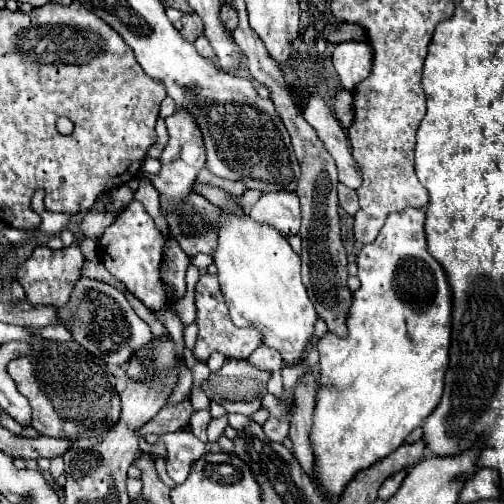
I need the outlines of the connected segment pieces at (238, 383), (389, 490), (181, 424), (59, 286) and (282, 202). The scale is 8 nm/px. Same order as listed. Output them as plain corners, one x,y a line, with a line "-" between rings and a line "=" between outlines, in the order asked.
227,358
225,364
213,372
223,380
223,398
227,404
227,412
239,414
253,414
261,408
261,400
267,394
267,382
271,378
269,370
259,370
249,360
241,358
=
399,470
397,474
393,474
393,476
389,476
383,484
381,484
381,490
379,490
379,498
383,498
383,500
389,500
397,490
399,490
399,486
401,486
401,482
403,482
403,478
405,478
405,474
407,474
407,470
=
189,400
165,406
147,424
143,424
143,428
137,430
137,436
145,438
149,434
167,434
167,432
183,430
187,428
191,414
193,414
193,408
=
77,244
63,248
63,250
51,250
49,246
37,246
33,254
27,258
27,262
17,272
17,282
27,292
27,302
31,304
47,304
47,306
63,306
69,302
69,294
79,280
79,270
85,264
85,258
=
265,192
253,206
251,216
259,222
275,226
281,234
291,236
299,232
301,208
295,192

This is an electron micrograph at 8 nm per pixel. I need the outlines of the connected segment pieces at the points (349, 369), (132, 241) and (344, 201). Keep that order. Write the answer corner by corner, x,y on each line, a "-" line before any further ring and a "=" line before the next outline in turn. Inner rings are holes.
407,208
401,212
393,212
389,214
385,226
381,228
379,236
371,242
365,244
359,254
357,254
357,266
359,266
359,280
361,286
359,290
353,292
353,304
349,308
349,316
347,316
347,336
337,336
333,332
325,332
319,342
317,342
317,350
319,350
319,388
317,388
317,400
315,400
315,414
313,414
313,426
311,426
311,448
315,452
315,468
313,468
313,480
319,486
321,494
325,498
331,500
339,500
345,486
355,478
357,472
373,466
379,458
389,456
391,452
395,452
405,436
423,424
423,418
427,418
435,406
441,400
443,394
443,374
447,370
447,360
449,360
449,338
451,338
451,290
447,284
447,276
441,268
441,264
427,252
427,242
425,242
425,228
423,228
423,220
425,220
425,212
419,208
=
131,200
127,208
123,208
117,220
103,232
99,244
99,260
105,268
125,284
125,288
137,296
149,310
157,312
167,306
167,288
161,278
161,262
165,250
165,238
157,230
153,218
147,214
139,200
=
339,184
339,206
349,215
357,212
357,192

